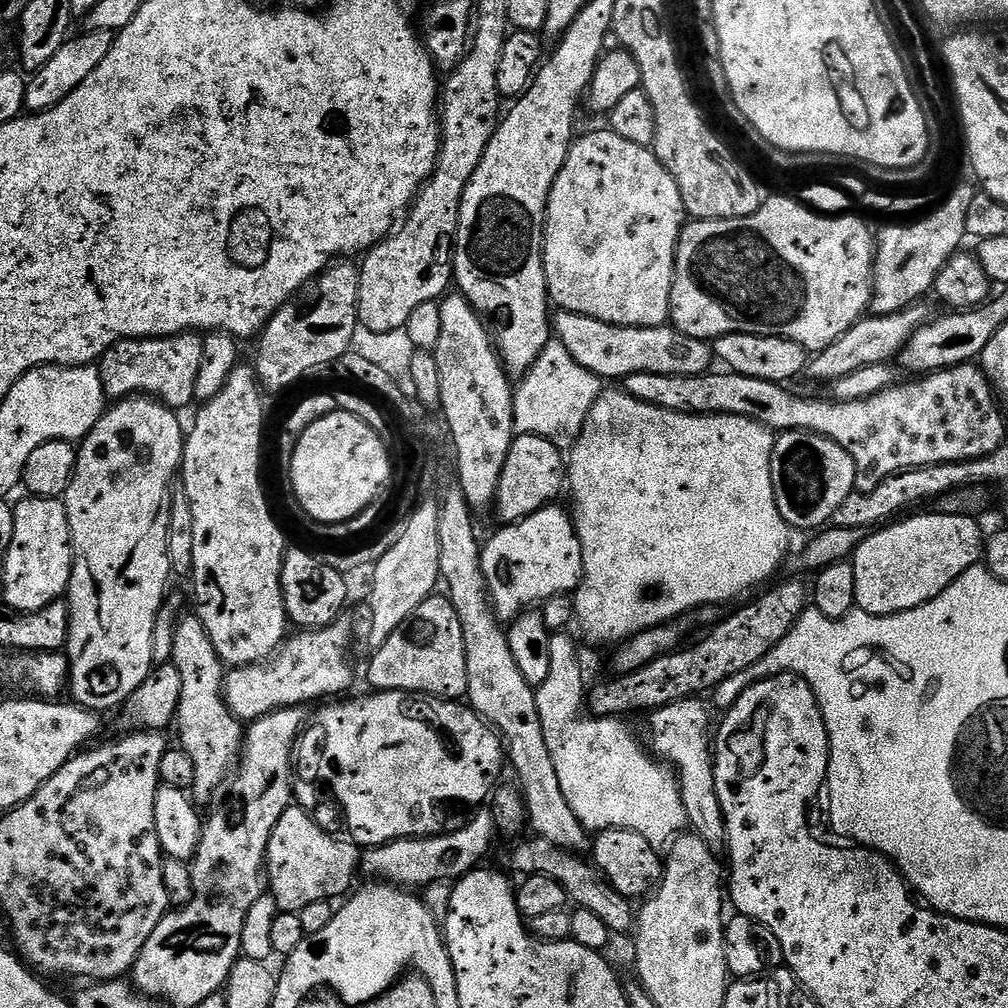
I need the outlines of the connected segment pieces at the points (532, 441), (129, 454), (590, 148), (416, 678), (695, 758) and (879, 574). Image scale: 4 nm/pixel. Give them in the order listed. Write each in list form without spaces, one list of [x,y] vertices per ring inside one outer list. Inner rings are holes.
[[[517,435],[510,446],[506,466],[502,466],[502,478],[496,491],[495,511],[500,511],[505,525],[525,520],[530,514],[549,507],[552,500],[566,488],[566,456],[546,438]]]
[[[124,398],[107,409],[100,417],[98,423],[92,428],[89,436],[85,436],[79,445],[76,453],[76,469],[72,475],[72,481],[62,497],[64,509],[68,512],[68,525],[72,535],[72,546],[74,549],[74,559],[72,561],[72,577],[68,583],[66,599],[70,610],[70,630],[68,631],[68,642],[66,645],[66,655],[70,665],[70,692],[71,699],[79,704],[81,708],[91,708],[94,712],[107,713],[107,708],[119,709],[128,703],[129,698],[137,692],[146,682],[146,678],[154,671],[152,653],[154,645],[154,630],[156,615],[165,604],[165,599],[169,595],[168,579],[173,579],[174,573],[170,566],[170,558],[166,550],[166,538],[168,537],[168,527],[172,519],[170,510],[172,509],[173,485],[156,484],[160,480],[160,452],[164,452],[164,476],[168,480],[177,479],[182,468],[184,459],[184,441],[186,439],[185,429],[180,429],[180,420],[175,411],[167,404],[156,398]]]
[[[611,130],[605,132],[592,132],[589,136],[584,136],[575,141],[571,150],[568,152],[566,162],[562,166],[562,170],[558,174],[558,178],[554,182],[554,186],[550,190],[550,198],[548,199],[548,216],[544,219],[544,273],[546,274],[546,282],[548,283],[548,295],[551,303],[560,307],[564,312],[573,312],[578,316],[589,316],[594,320],[600,320],[603,324],[609,324],[614,328],[654,328],[663,329],[669,323],[672,307],[670,306],[670,290],[674,282],[674,262],[676,261],[676,247],[682,242],[680,231],[684,228],[684,220],[686,221],[686,213],[684,211],[684,203],[682,202],[682,194],[678,190],[678,182],[674,182],[674,178],[662,166],[662,162],[658,162],[655,152],[651,147],[643,148],[632,142],[626,142],[624,138]]]
[[[433,594],[414,610],[414,614],[401,628],[394,630],[390,638],[375,649],[368,664],[368,680],[376,690],[386,692],[414,692],[421,696],[439,696],[441,700],[459,701],[468,695],[468,675],[466,674],[466,642],[462,638],[462,622],[448,601],[447,595]]]
[[[689,698],[655,709],[647,717],[647,747],[651,755],[665,765],[676,764],[674,775],[680,786],[682,806],[688,815],[691,831],[701,836],[713,852],[720,854],[725,851],[728,835],[716,793],[716,769],[714,752],[710,747],[710,732],[708,736],[708,708],[702,701],[700,698]]]
[[[909,515],[904,518],[909,520],[889,523],[865,535],[850,557],[859,611],[871,616],[893,616],[914,610],[938,598],[938,594],[942,594],[942,590],[949,588],[966,570],[981,563],[986,536],[980,533],[977,521],[971,516],[935,515]]]

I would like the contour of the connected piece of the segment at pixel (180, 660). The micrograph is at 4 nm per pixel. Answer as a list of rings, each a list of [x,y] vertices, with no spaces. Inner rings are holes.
[[[184,614],[177,619],[170,662],[176,667],[178,674],[182,674],[182,694],[174,721],[175,727],[180,727],[178,744],[186,754],[190,754],[190,760],[194,762],[191,795],[197,801],[204,802],[237,767],[246,728],[224,701],[226,666],[218,658],[214,642],[210,642],[210,634],[206,634],[206,626],[202,626],[195,614]]]

